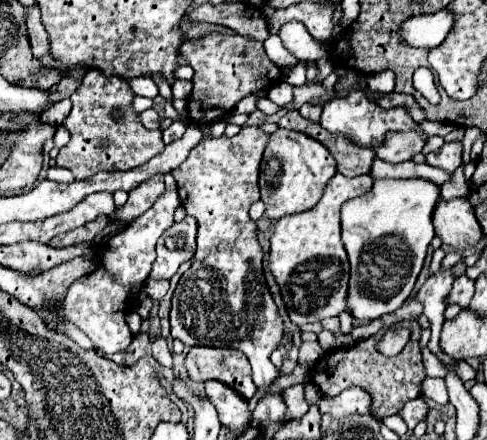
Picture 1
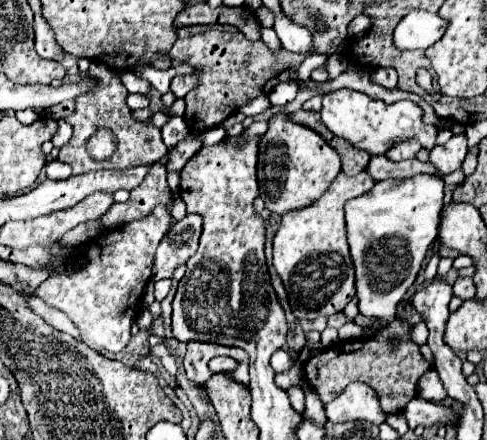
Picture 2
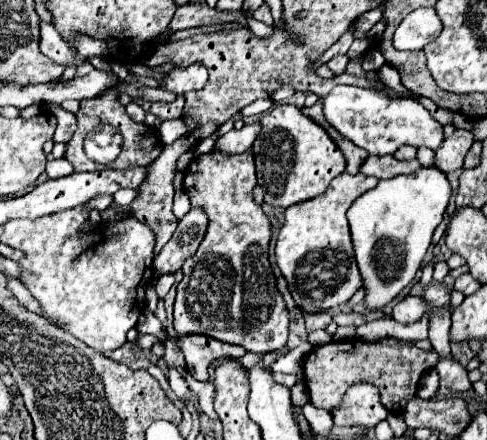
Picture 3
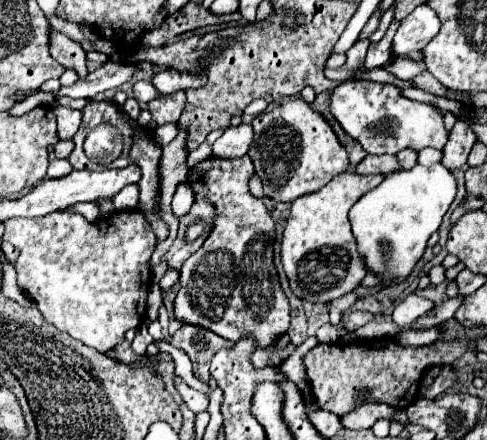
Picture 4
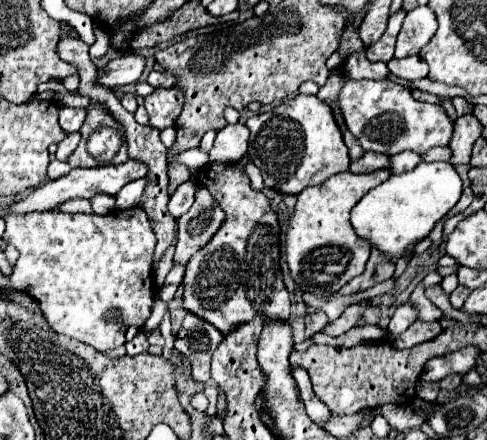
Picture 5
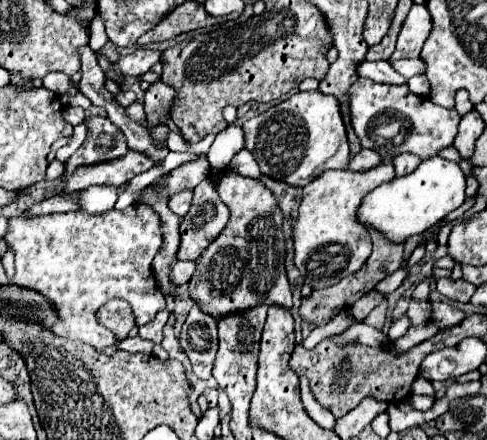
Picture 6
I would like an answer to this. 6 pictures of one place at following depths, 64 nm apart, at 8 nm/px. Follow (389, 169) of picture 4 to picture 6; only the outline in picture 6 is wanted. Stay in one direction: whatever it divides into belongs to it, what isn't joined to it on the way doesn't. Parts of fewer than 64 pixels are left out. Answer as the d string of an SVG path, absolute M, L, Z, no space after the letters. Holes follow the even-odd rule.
M360 150L352 160L350 160L350 170L354 172L366 172L374 166L382 164L382 156L378 152L372 152L372 150Z

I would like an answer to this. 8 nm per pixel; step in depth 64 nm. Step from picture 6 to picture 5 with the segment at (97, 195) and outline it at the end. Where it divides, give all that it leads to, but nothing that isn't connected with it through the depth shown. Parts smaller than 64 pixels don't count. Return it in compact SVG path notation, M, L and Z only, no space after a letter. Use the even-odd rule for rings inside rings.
M100 194L100 196L92 196L92 208L94 208L94 214L108 214L108 212L112 212L112 206L114 206L114 198L112 196L104 196L104 194Z

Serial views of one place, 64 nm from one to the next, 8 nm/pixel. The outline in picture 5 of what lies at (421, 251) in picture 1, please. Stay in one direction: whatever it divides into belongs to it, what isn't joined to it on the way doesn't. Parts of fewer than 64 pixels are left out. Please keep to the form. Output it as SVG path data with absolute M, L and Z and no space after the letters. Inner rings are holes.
M420 162L414 170L392 174L386 182L370 190L350 212L350 222L356 234L372 248L380 250L386 260L398 262L402 256L412 256L420 240L432 232L436 222L444 218L462 196L462 180L448 162Z

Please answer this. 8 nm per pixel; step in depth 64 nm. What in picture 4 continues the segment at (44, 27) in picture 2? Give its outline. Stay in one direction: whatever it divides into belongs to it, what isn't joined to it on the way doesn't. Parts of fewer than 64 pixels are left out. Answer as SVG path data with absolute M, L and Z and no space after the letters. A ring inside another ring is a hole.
M54 28L50 30L48 50L50 50L50 56L54 60L58 60L64 68L74 68L80 78L84 78L88 74L88 70L86 70L86 52L80 48L80 44L76 44L68 36L56 32Z

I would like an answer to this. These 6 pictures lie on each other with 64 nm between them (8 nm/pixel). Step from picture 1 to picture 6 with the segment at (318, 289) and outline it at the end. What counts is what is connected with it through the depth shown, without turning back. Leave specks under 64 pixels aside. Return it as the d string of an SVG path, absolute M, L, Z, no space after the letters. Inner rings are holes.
M380 164L368 172L324 172L324 176L318 176L316 180L312 180L312 184L306 184L302 188L298 218L292 224L292 242L294 264L300 270L304 284L308 284L312 290L328 288L362 268L364 260L368 260L372 252L372 240L366 228L360 228L360 224L356 224L356 208L368 192L392 178L392 164ZM332 244L340 244L344 250L324 250Z

